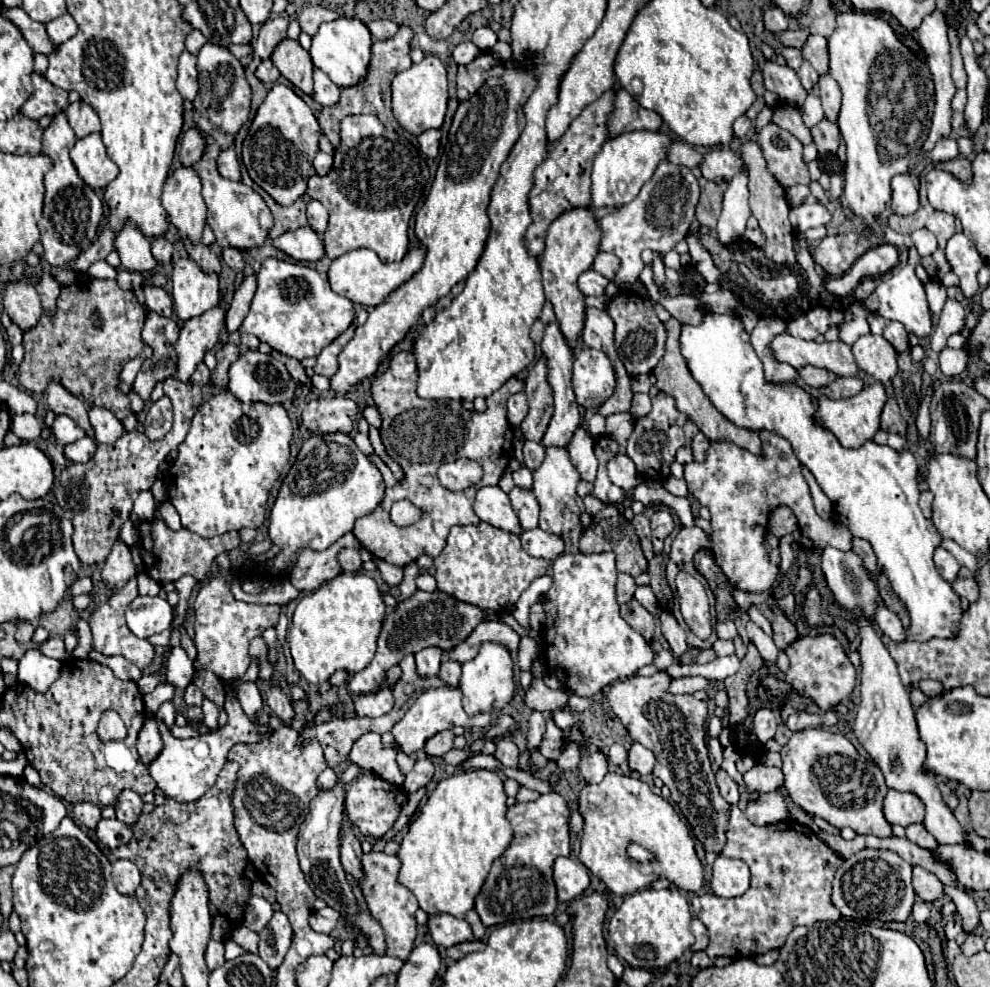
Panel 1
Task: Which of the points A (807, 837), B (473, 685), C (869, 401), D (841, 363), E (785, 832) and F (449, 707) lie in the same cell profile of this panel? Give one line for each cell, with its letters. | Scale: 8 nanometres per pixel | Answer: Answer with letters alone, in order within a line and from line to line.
A E
B
C
D
F

